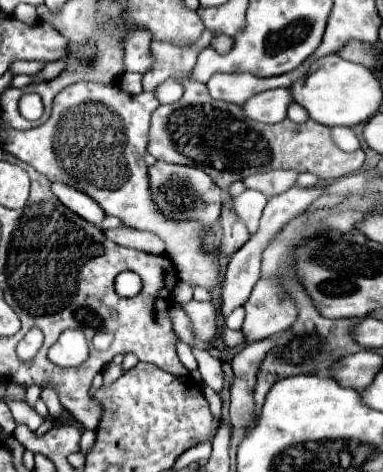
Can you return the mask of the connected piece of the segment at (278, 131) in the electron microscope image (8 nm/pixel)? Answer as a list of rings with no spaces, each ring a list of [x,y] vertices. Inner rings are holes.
[[[205,31],[195,43],[187,47],[179,47],[167,41],[151,43],[151,69],[143,75],[144,91],[154,90],[166,78],[176,76],[184,86],[185,95],[171,105],[161,105],[151,115],[149,127],[149,145],[147,151],[155,159],[163,159],[167,163],[191,165],[203,169],[221,189],[227,189],[229,183],[241,181],[247,175],[271,171],[271,169],[295,169],[309,171],[319,175],[323,181],[339,179],[351,173],[357,173],[365,161],[363,149],[347,153],[341,151],[331,139],[331,127],[319,125],[315,121],[293,123],[283,119],[275,125],[255,123],[249,117],[243,117],[239,105],[215,101],[209,97],[207,87],[203,83],[195,83],[190,77],[191,67],[197,61],[201,49],[205,49],[211,41],[211,31]],[[301,127],[301,131],[299,131]],[[247,163],[247,167],[243,167]]]

